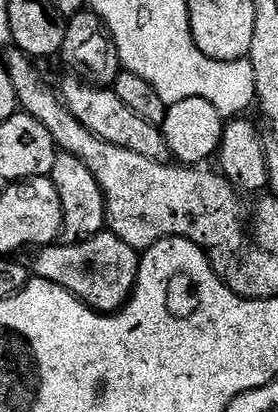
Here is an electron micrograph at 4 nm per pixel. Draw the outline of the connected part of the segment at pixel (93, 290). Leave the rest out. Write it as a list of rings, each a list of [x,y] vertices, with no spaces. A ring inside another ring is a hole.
[[[103,232],[92,240],[77,242],[71,246],[55,244],[45,247],[46,270],[44,276],[52,284],[60,284],[74,294],[84,305],[103,314],[113,314],[122,309],[134,292],[138,279],[139,251],[133,250],[116,235]]]

